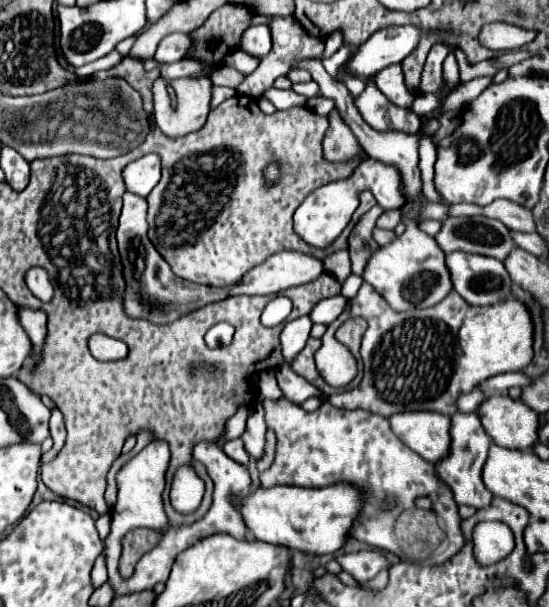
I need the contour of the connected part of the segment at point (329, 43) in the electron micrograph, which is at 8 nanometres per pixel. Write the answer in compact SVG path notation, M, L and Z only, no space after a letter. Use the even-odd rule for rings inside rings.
M336 31L336 33L332 33L332 35L326 39L322 59L328 59L328 57L330 57L330 55L334 55L340 47L342 47L342 33L340 33L340 31Z

